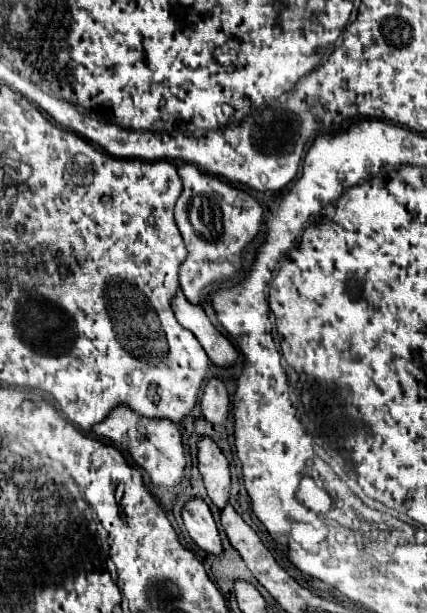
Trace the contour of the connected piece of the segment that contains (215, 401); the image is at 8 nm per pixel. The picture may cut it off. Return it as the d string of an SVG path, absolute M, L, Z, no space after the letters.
M211 377L207 381L199 403L207 421L211 421L213 425L225 425L227 415L229 415L229 395L221 379Z

